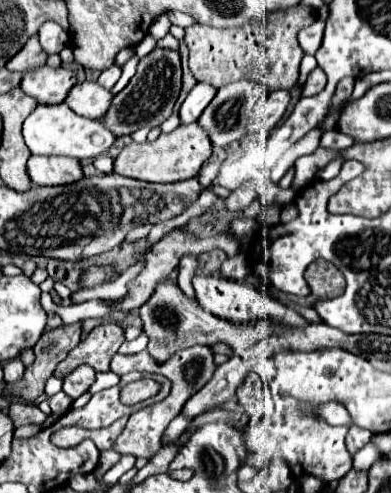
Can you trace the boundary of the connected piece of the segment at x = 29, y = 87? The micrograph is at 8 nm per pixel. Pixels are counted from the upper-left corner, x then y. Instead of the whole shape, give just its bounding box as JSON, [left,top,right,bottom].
[20,65,76,105]

